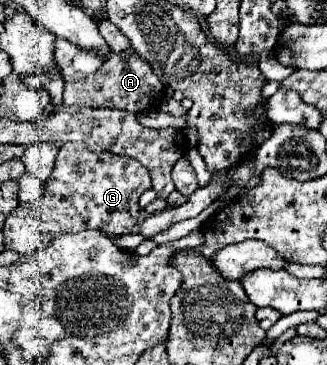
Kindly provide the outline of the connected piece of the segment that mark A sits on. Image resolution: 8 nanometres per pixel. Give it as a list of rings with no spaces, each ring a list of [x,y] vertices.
[[[56,38],[54,60],[66,82],[66,88],[64,88],[66,106],[118,108],[118,110],[138,114],[148,108],[160,106],[160,102],[166,96],[166,88],[160,82],[160,78],[154,74],[150,64],[144,62],[134,50],[132,54],[108,52],[108,60],[106,60],[106,58],[100,58],[96,52],[78,50],[78,46],[64,42],[64,38]]]

